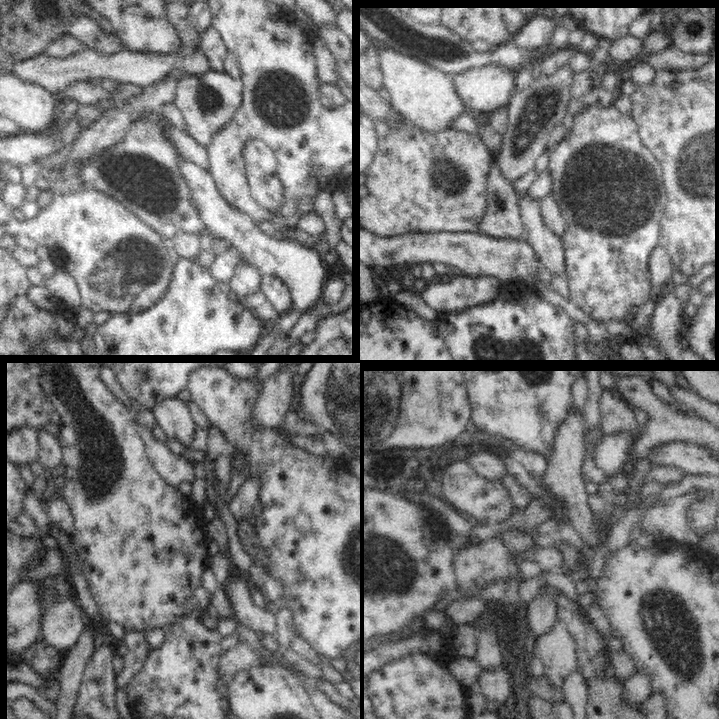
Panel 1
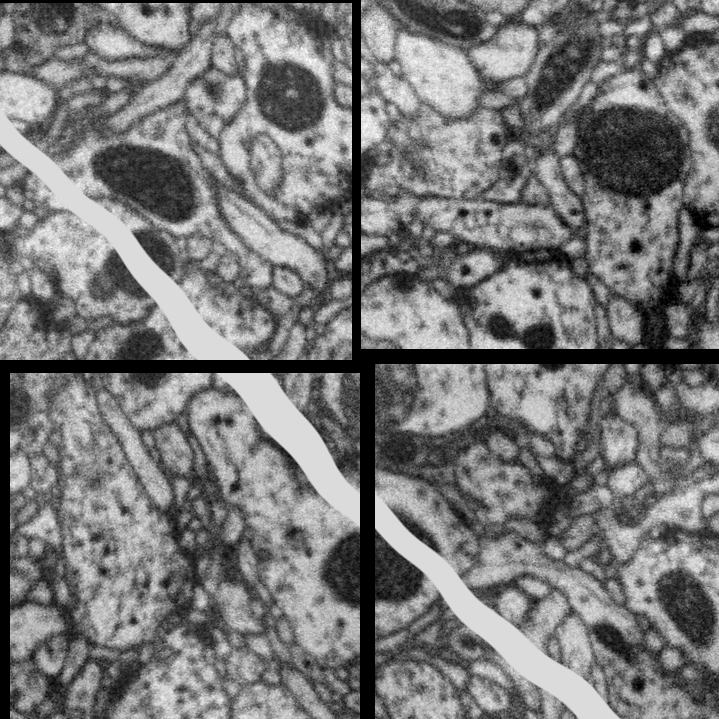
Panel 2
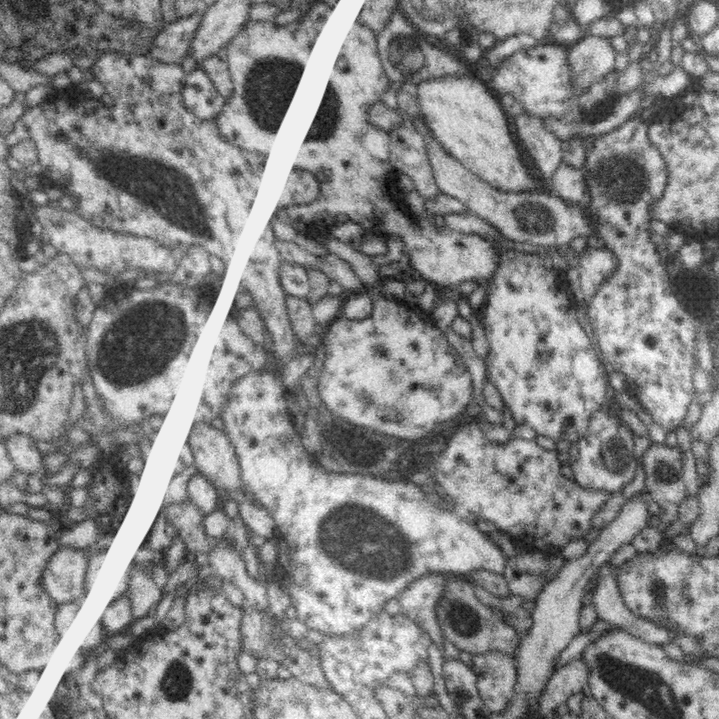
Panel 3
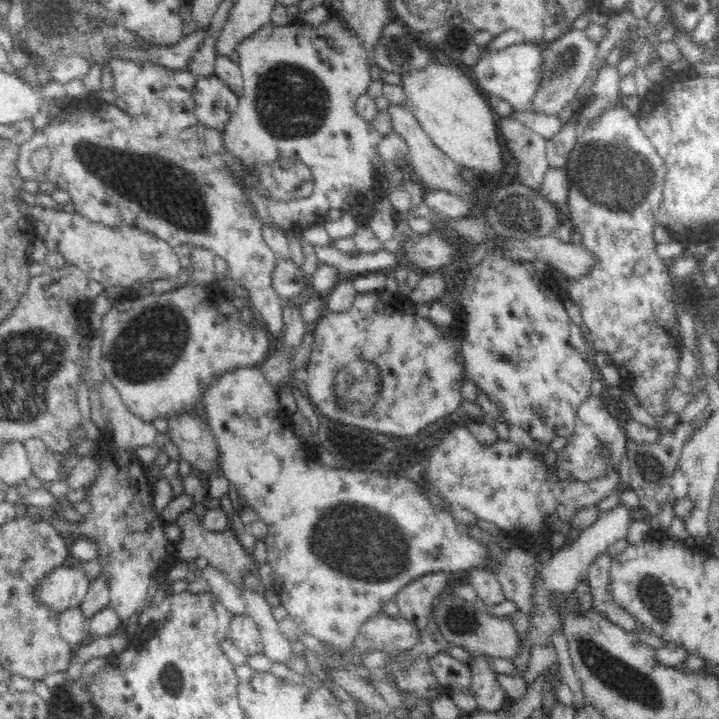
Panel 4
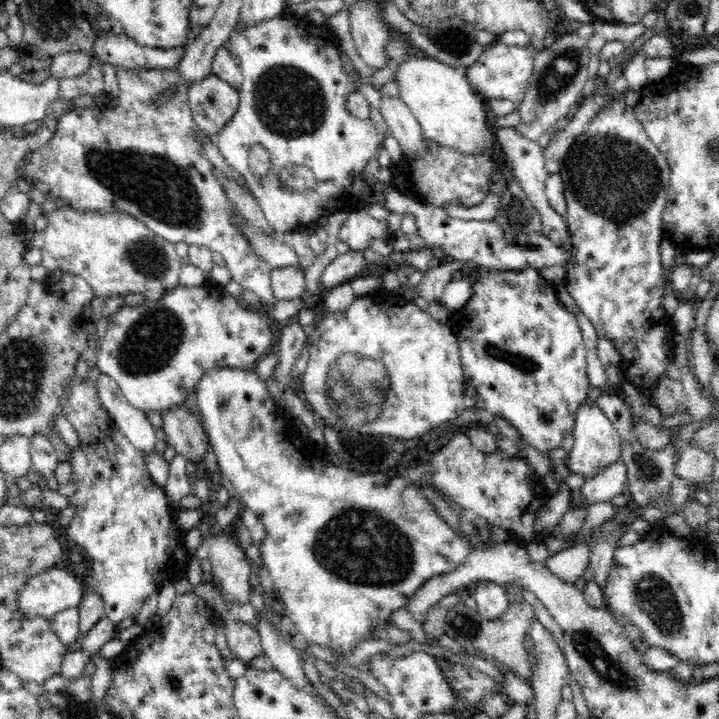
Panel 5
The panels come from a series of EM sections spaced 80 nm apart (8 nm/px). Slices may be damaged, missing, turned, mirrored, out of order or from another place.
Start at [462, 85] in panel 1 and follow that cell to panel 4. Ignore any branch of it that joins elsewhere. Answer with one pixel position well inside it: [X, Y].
[514, 74]

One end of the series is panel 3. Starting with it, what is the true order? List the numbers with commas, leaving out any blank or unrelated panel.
3, 4, 5, 2, 1

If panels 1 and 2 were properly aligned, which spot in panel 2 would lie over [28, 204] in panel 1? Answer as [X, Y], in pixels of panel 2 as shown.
[21, 218]

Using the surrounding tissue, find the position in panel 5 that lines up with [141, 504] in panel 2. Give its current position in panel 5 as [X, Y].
[144, 480]

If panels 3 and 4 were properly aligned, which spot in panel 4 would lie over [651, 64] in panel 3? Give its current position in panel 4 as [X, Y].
[635, 57]

